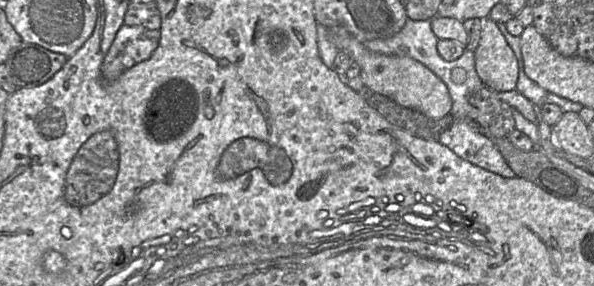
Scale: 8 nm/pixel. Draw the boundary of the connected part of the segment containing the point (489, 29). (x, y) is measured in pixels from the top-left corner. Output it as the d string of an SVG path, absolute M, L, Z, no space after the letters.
M487 17L483 20L481 37L475 53L475 68L486 87L493 91L511 91L516 88L519 68L517 57L498 28L497 22Z

